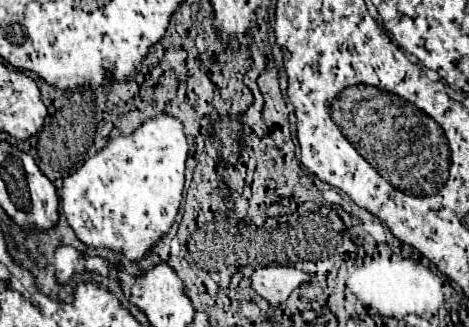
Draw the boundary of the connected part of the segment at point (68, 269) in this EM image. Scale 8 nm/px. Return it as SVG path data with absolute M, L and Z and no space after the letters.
M59 245L55 249L55 273L59 283L67 283L75 273L85 269L85 257L71 245Z

